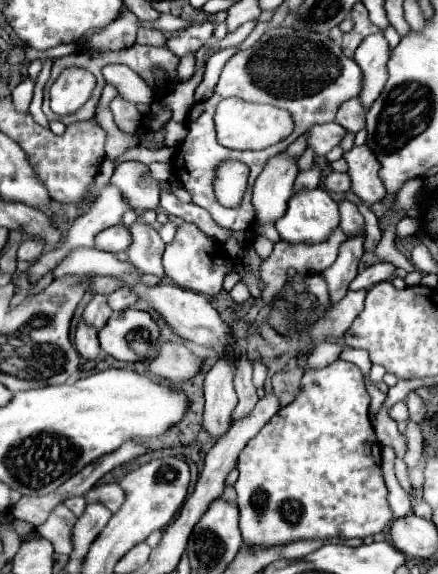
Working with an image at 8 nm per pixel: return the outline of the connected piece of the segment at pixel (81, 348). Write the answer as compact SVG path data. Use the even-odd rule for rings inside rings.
M82 322L78 324L74 344L76 344L76 350L80 352L80 356L84 360L96 360L96 358L102 356L100 342L98 342L98 332L94 332L94 328L86 328Z

